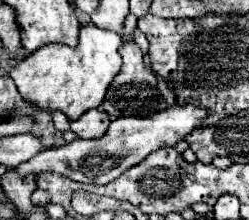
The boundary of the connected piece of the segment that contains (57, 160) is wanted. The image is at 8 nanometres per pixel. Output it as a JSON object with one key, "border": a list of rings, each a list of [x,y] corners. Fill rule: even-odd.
{"border":[[[173,106],[163,112],[157,112],[147,118],[135,118],[135,116],[123,116],[111,122],[105,136],[97,140],[75,140],[71,144],[39,152],[35,158],[31,158],[25,164],[17,166],[17,172],[21,176],[27,174],[41,174],[41,172],[57,172],[61,176],[67,176],[75,182],[85,184],[109,184],[115,178],[119,178],[121,172],[129,170],[131,166],[141,164],[151,152],[167,146],[175,146],[189,134],[193,128],[199,126],[201,120],[205,120],[207,110],[195,108],[195,106]]]}

